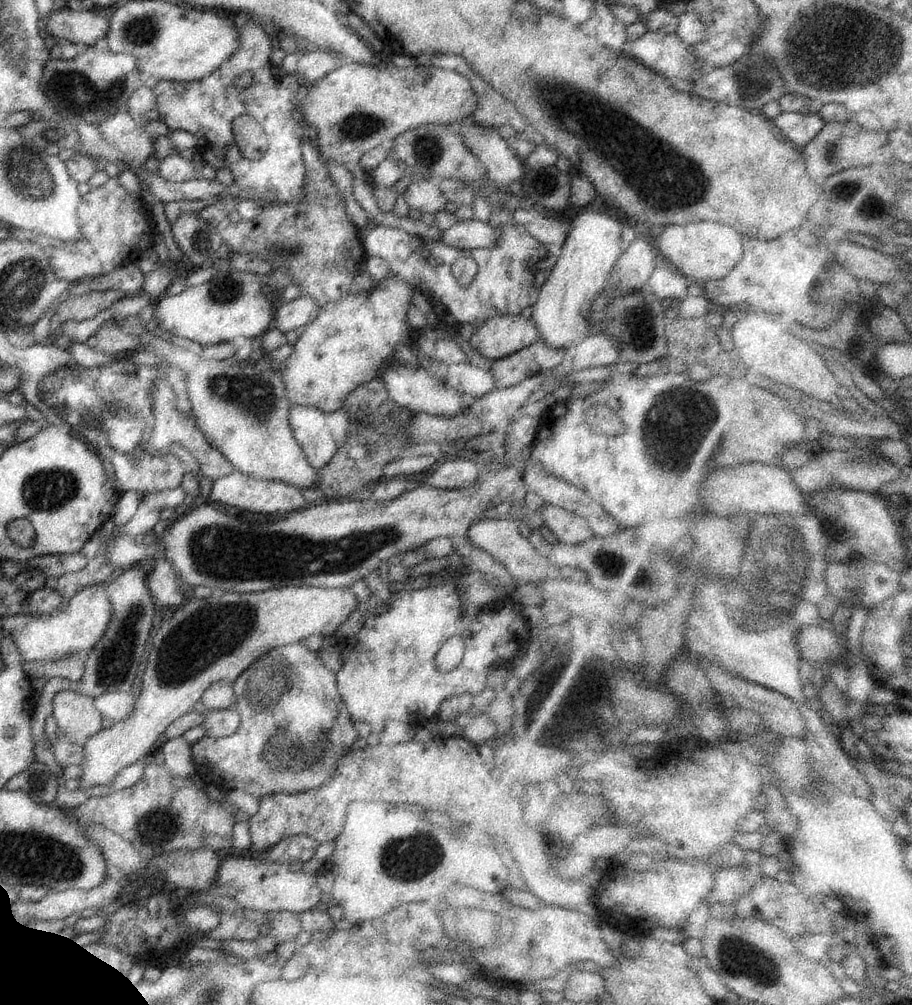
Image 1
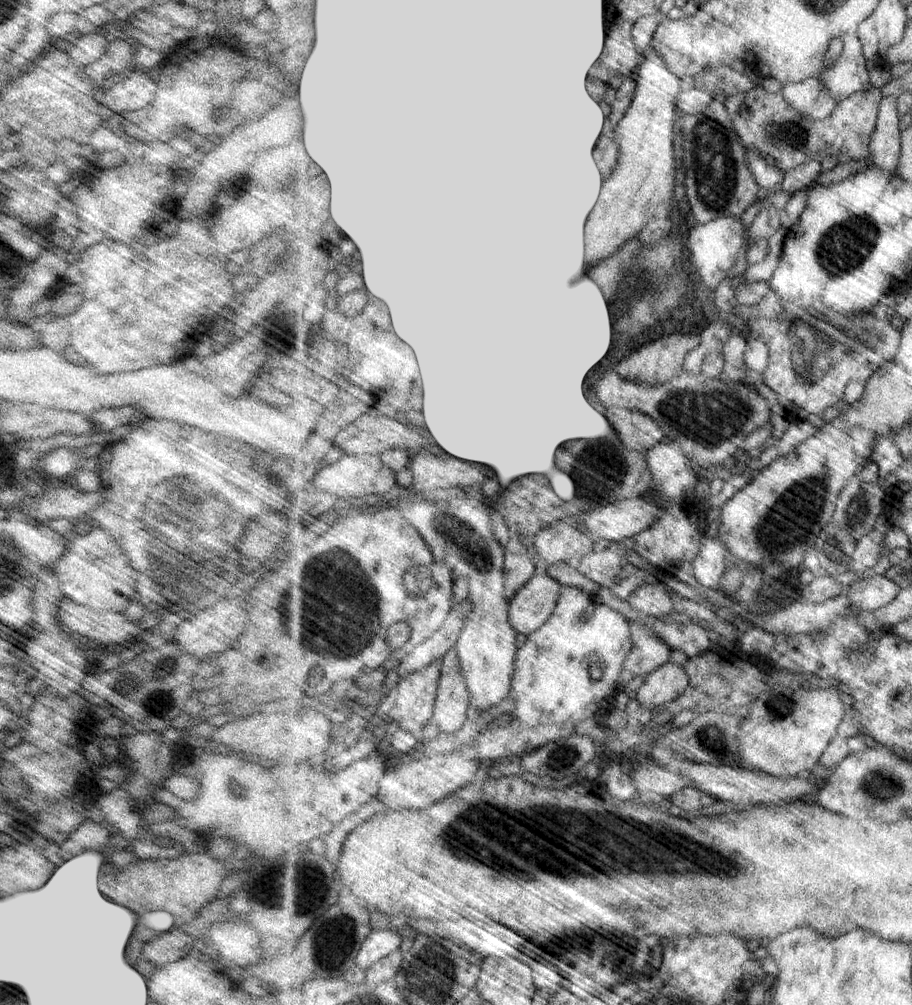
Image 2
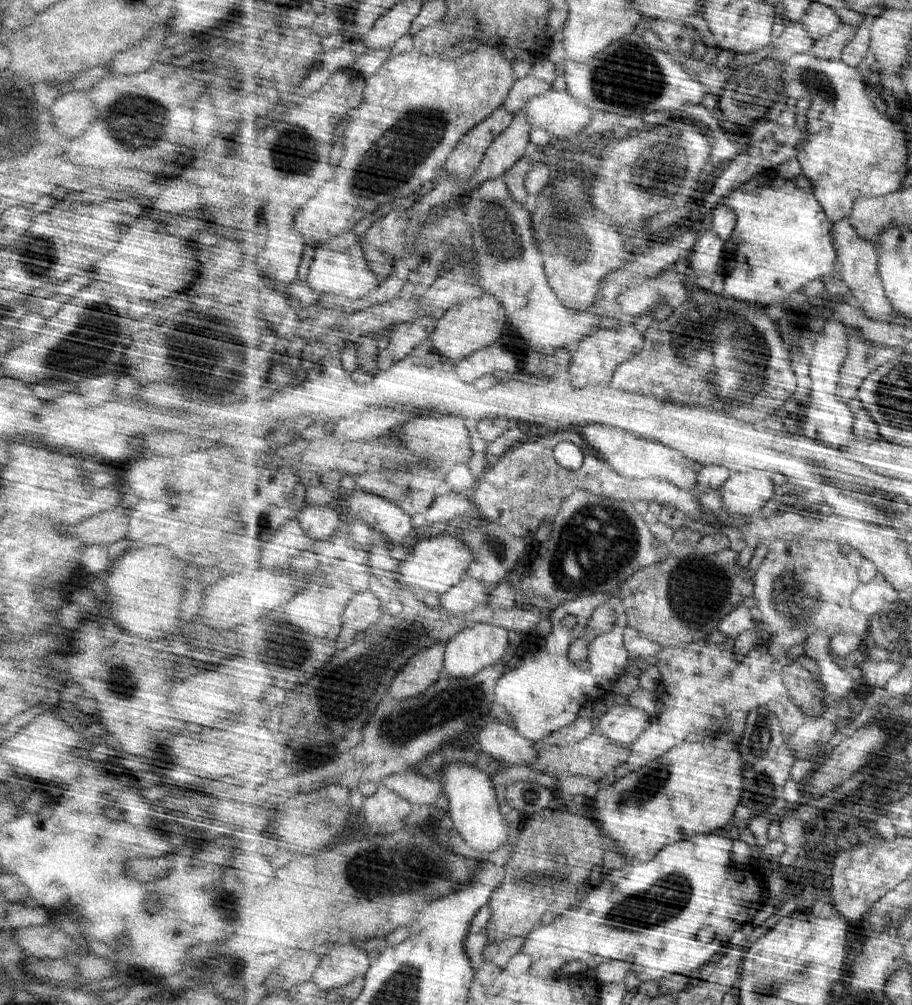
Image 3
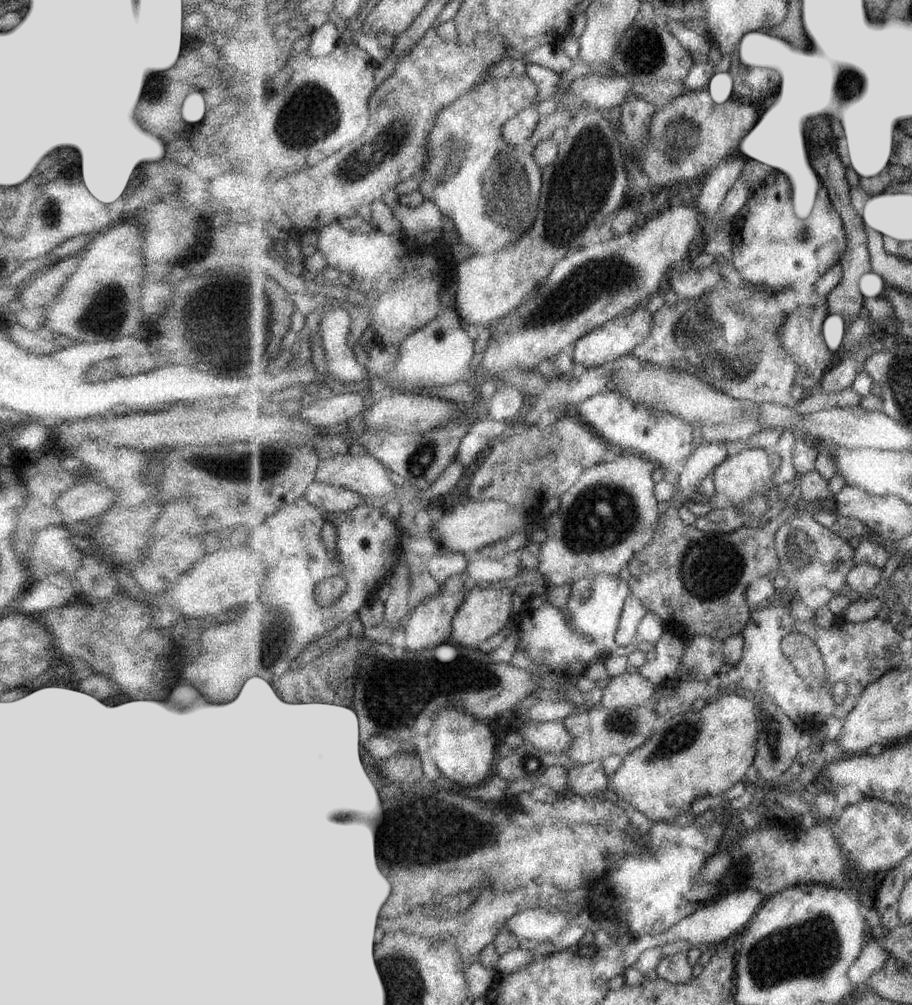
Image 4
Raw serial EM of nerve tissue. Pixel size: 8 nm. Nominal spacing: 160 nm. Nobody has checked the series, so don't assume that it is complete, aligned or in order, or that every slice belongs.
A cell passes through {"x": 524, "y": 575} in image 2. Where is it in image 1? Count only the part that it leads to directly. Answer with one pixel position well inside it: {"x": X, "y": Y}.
{"x": 509, "y": 369}

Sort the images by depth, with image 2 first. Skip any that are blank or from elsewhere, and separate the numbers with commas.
2, 1, 4, 3

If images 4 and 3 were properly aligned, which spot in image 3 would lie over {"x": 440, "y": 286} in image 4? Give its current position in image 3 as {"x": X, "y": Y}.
{"x": 433, "y": 315}

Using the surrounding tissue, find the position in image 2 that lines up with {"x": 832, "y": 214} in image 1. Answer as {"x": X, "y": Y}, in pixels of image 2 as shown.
{"x": 304, "y": 882}

